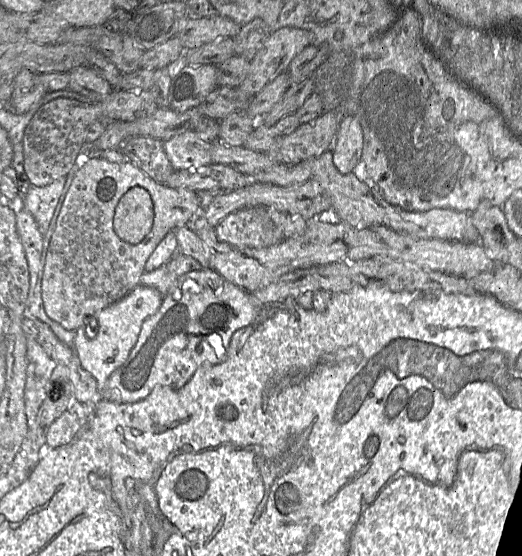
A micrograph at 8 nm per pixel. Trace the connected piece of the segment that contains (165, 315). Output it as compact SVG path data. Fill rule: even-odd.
M212 268L185 273L177 279L163 297L158 311L144 321L138 340L127 359L112 372L101 390L98 389L95 378L82 367L77 351L60 341L47 324L36 318L25 318L22 321L22 329L27 337L35 339L44 348L55 363L68 369L72 392L79 401L92 404L97 404L101 400L134 403L146 398L157 386L180 389L200 367L222 363L227 357L232 335L237 330L253 324L261 311L262 306L249 292L226 280Z

